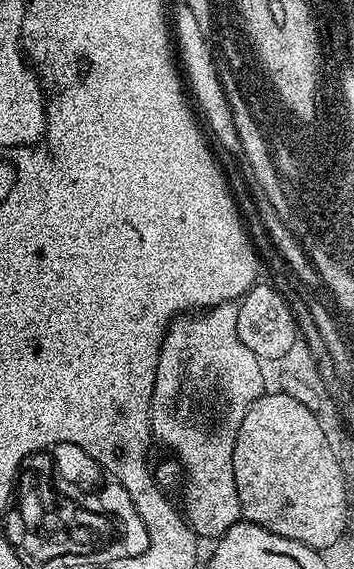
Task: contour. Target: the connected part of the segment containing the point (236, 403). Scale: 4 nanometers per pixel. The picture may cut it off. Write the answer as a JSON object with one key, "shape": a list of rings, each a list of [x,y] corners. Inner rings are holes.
{"shape":[[[238,304],[216,305],[213,309],[183,315],[171,322],[163,337],[163,347],[159,352],[155,393],[151,396],[149,414],[150,428],[173,452],[179,456],[183,469],[187,472],[187,509],[185,515],[191,530],[200,539],[218,539],[240,520],[241,510],[236,499],[237,487],[232,482],[233,447],[237,443],[237,431],[245,411],[265,392],[265,365],[237,335]],[[227,486],[227,497],[196,497],[203,493],[213,493],[218,487]]]}

